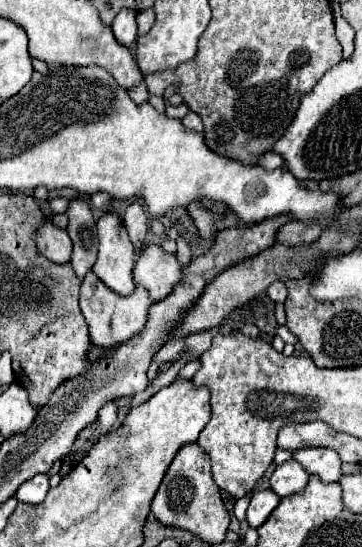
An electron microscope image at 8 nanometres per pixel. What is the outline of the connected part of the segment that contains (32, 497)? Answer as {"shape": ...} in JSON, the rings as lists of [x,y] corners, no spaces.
{"shape":[[[36,474],[34,478],[26,480],[18,492],[16,492],[16,498],[18,502],[24,502],[24,504],[40,504],[48,494],[48,476],[46,474]]]}

